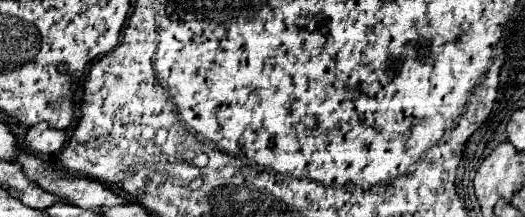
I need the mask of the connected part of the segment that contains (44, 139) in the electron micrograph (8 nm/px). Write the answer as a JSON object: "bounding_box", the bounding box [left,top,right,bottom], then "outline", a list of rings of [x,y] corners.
{"bounding_box":[24,122,66,156],"outline":[[[40,122],[36,126],[30,126],[24,136],[24,146],[38,156],[54,154],[58,152],[66,142],[66,134],[62,130],[48,128],[46,122]]]}

